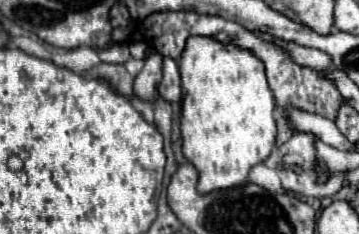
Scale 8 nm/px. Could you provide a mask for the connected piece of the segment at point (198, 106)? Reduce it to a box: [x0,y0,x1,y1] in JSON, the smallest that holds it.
[178,36,274,192]

